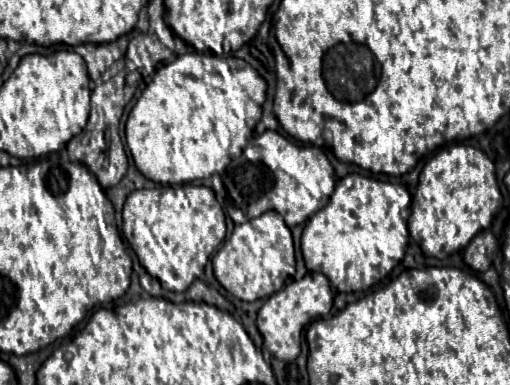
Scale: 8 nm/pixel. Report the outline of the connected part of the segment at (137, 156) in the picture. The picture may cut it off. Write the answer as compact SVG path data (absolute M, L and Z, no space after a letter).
M193 52L178 56L174 62L156 70L126 122L126 142L136 168L152 182L184 184L220 174L230 162L241 156L256 122L261 119L266 98L264 78L244 60L234 56L214 56L209 52Z

